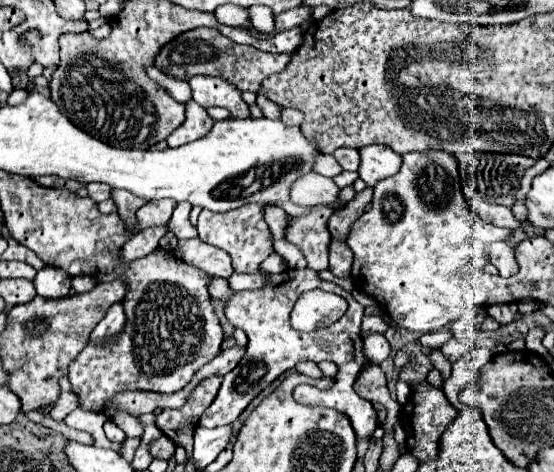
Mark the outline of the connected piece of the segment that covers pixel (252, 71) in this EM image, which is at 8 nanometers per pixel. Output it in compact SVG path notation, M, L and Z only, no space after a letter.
M197 28L197 30L183 32L175 40L165 44L161 48L161 52L155 56L155 68L159 68L165 74L173 74L175 78L181 78L181 80L187 80L195 74L221 76L221 78L229 80L231 84L235 84L241 92L253 90L257 94L257 104L263 110L265 118L279 118L283 108L273 104L259 90L261 90L261 82L267 76L283 72L287 68L287 64L291 62L291 56L293 54L267 54L267 52L261 52L253 46L241 46L241 44L229 40L227 36L223 36L215 28Z

